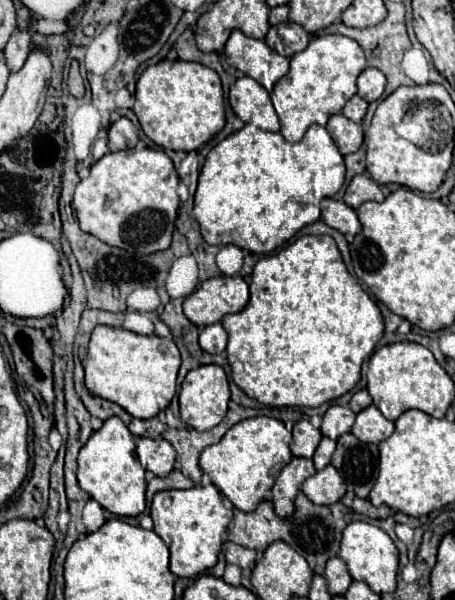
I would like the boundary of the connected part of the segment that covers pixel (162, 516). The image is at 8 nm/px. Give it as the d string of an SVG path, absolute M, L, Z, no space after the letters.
M193 486L189 490L163 490L151 502L151 518L155 532L165 540L171 550L171 572L179 578L195 578L217 564L223 534L233 518L225 506L221 492L209 486Z

